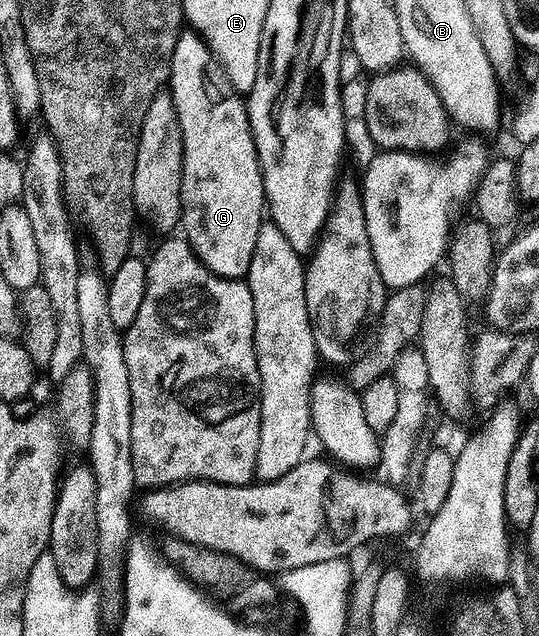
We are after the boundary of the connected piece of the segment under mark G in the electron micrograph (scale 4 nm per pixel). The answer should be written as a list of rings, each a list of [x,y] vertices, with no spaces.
[[[196,31],[182,32],[179,43],[175,47],[175,59],[171,67],[168,88],[173,94],[175,111],[179,119],[181,134],[185,140],[185,174],[183,175],[183,191],[181,192],[181,225],[185,229],[184,236],[187,238],[189,246],[197,254],[198,259],[216,275],[223,277],[226,281],[240,281],[248,278],[251,259],[255,255],[255,247],[259,243],[259,231],[267,217],[267,202],[265,200],[265,176],[261,173],[261,161],[257,157],[257,138],[253,135],[253,125],[249,121],[249,111],[242,94],[238,93],[229,83],[225,76],[224,69],[221,68],[213,52],[209,50],[209,45],[204,37]]]

